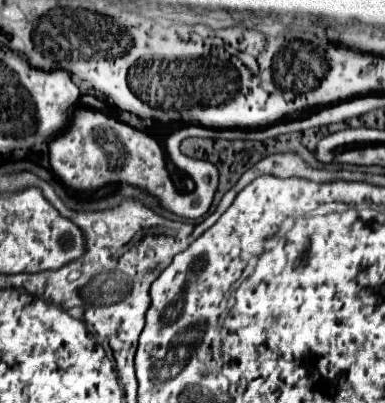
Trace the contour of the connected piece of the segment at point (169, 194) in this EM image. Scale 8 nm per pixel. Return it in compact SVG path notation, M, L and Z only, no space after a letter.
M79 109L73 115L73 121L69 129L51 141L49 145L49 163L55 175L71 189L79 193L97 191L105 185L135 185L149 195L159 199L159 205L173 215L185 217L185 211L181 211L181 195L165 167L165 155L159 147L159 143L149 137L147 133L141 133L137 129L131 129L125 123L119 123L111 117L105 117L101 113Z

